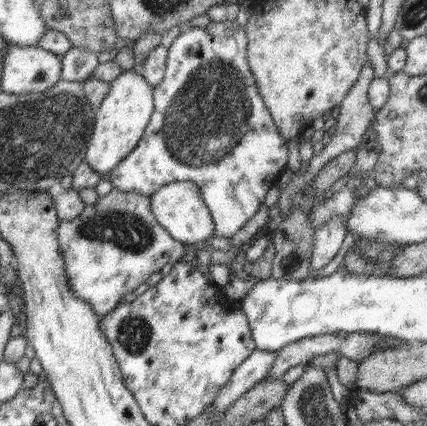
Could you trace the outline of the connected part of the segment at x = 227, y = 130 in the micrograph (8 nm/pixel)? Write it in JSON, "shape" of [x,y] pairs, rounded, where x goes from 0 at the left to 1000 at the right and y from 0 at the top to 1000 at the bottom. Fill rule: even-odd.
{"shape":[[[553,45],[543,49],[494,49],[478,66],[436,61],[419,85],[403,99],[391,115],[391,146],[386,153],[386,174],[379,190],[358,207],[361,261],[351,284],[342,296],[337,317],[328,324],[323,340],[262,397],[258,404],[258,430],[267,441],[290,446],[293,451],[319,451],[351,462],[375,437],[415,427],[443,425],[459,432],[471,448],[471,465],[487,484],[501,523],[501,554],[522,559],[546,559],[557,542],[571,533],[585,514],[607,495],[607,486],[618,477],[628,444],[646,434],[653,406],[674,383],[672,329],[653,310],[639,275],[616,239],[614,225],[604,223],[600,192],[593,171],[585,167],[578,141],[578,82],[574,66],[567,63]]]}

